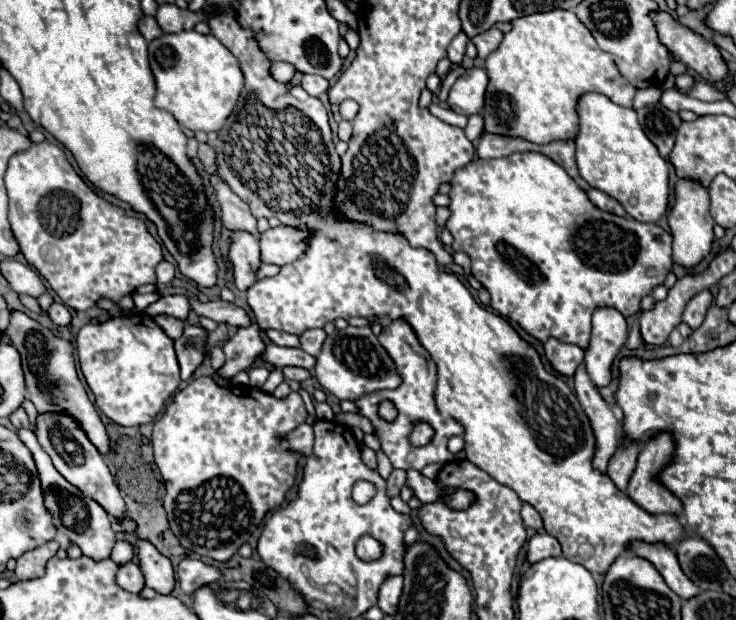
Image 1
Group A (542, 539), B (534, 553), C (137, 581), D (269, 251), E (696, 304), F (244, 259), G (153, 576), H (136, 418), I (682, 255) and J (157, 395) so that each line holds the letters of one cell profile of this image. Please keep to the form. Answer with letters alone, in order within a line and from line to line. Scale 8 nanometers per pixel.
A B
C
D
E
F
G
H J
I

